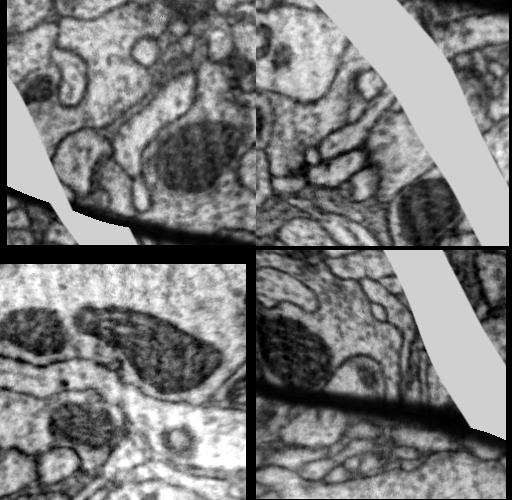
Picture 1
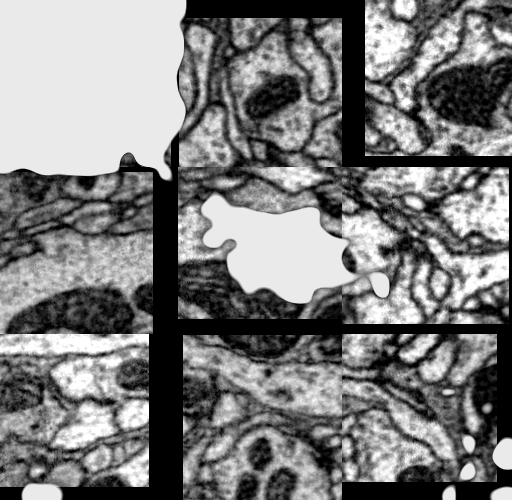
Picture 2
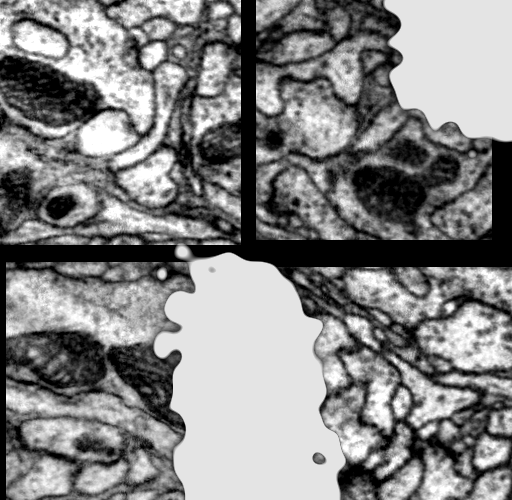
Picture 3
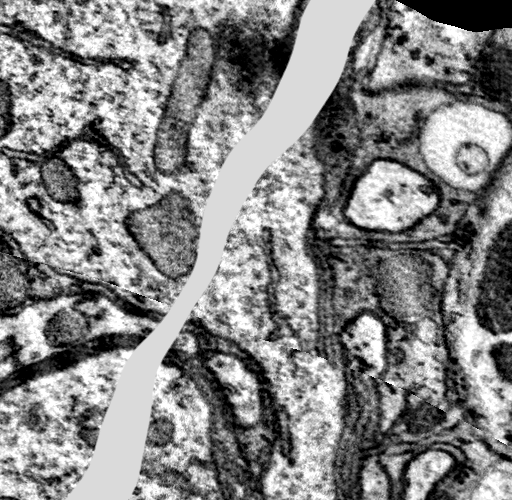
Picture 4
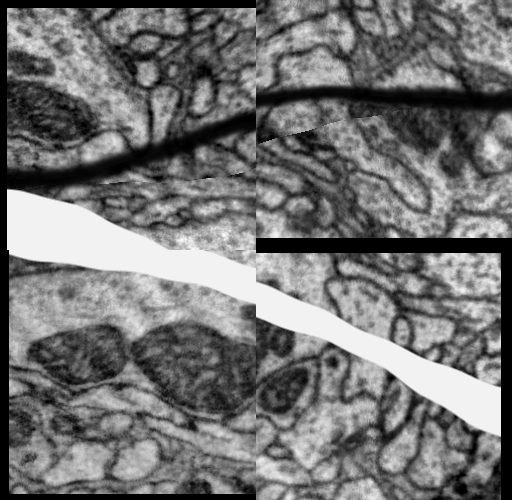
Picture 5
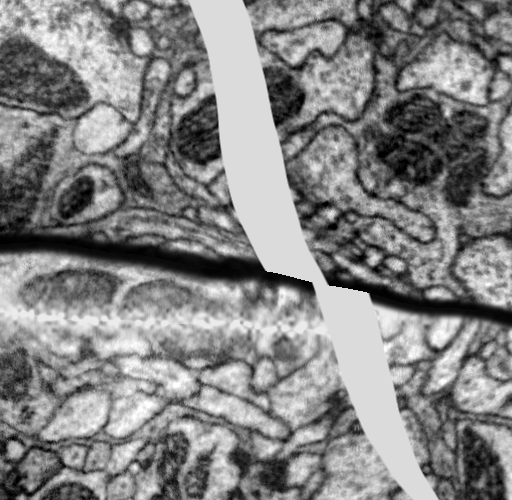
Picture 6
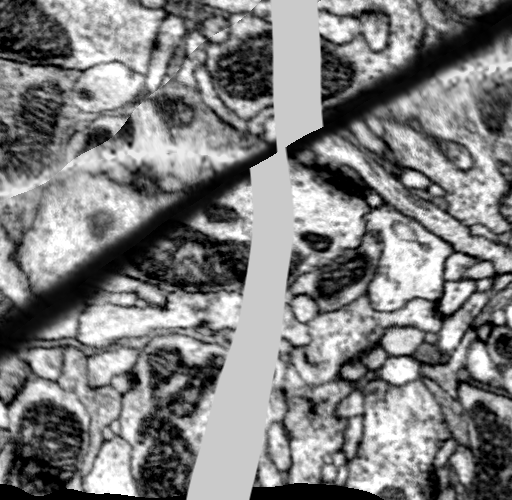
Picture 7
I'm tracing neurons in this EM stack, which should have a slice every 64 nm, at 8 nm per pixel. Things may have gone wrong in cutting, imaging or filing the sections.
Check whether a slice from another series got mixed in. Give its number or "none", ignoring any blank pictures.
4

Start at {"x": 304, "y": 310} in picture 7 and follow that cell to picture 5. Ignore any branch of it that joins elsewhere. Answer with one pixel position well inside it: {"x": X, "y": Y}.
{"x": 257, "y": 436}

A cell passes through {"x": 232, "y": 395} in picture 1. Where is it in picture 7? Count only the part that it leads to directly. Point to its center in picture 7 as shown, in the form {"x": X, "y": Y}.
{"x": 340, "y": 284}

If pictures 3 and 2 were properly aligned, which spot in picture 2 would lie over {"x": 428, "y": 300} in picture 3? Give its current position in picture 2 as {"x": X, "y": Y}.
{"x": 450, "y": 174}

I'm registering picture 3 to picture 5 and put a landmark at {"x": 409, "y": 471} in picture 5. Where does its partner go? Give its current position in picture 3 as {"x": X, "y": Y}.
{"x": 413, "y": 499}

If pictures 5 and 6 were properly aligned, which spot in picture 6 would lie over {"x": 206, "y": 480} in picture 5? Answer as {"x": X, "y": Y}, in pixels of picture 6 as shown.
{"x": 183, "y": 439}

